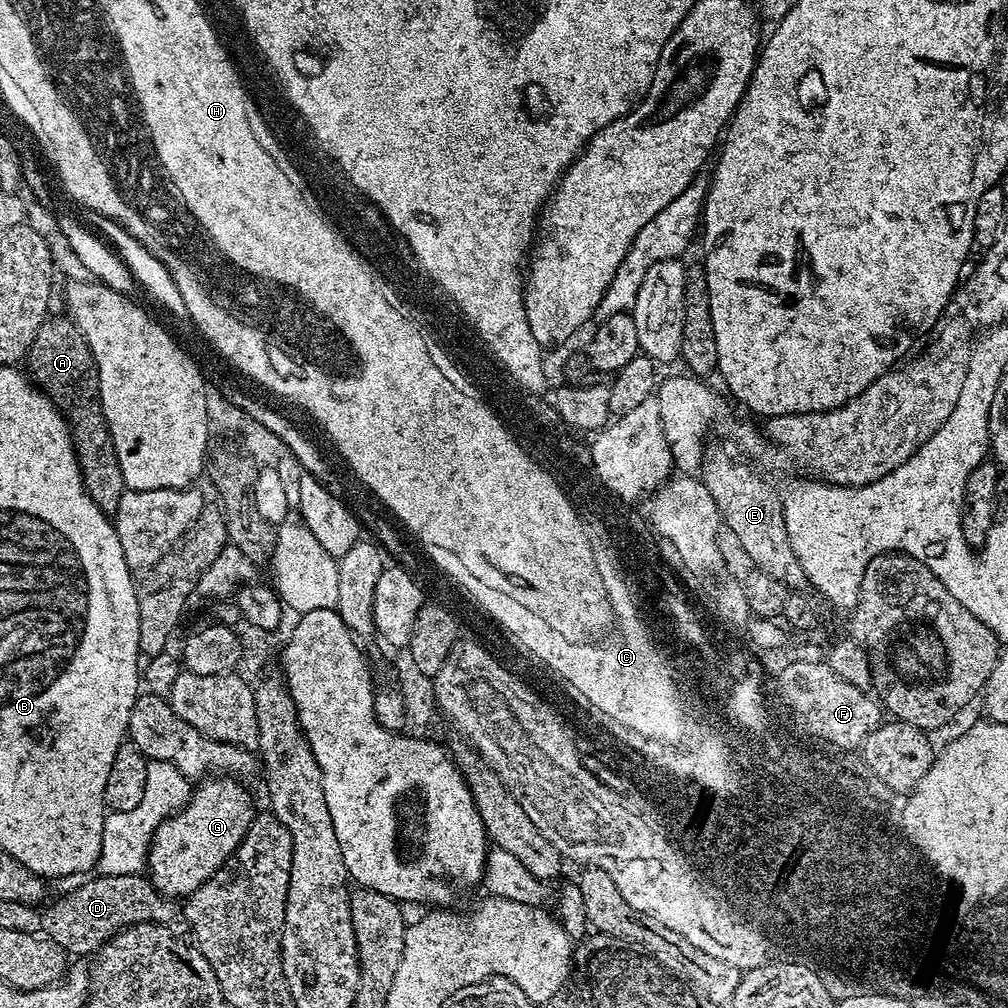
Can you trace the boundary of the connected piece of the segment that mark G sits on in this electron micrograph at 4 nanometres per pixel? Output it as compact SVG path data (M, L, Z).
M213 775L204 778L200 784L191 789L188 802L168 819L164 820L152 836L152 845L148 847L148 863L146 875L152 885L164 896L187 898L191 892L198 890L202 882L209 880L219 868L225 864L252 824L252 819L258 815L257 809L252 809L252 796L247 792L241 781L230 776Z

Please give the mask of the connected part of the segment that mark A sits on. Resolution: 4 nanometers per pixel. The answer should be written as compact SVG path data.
M49 315L48 319L42 322L42 326L38 326L34 342L30 342L27 364L27 375L37 385L42 386L43 391L68 422L85 490L103 512L114 514L126 489L122 478L122 466L118 466L116 443L112 441L104 417L104 408L100 405L100 380L94 354L86 338L67 315Z

